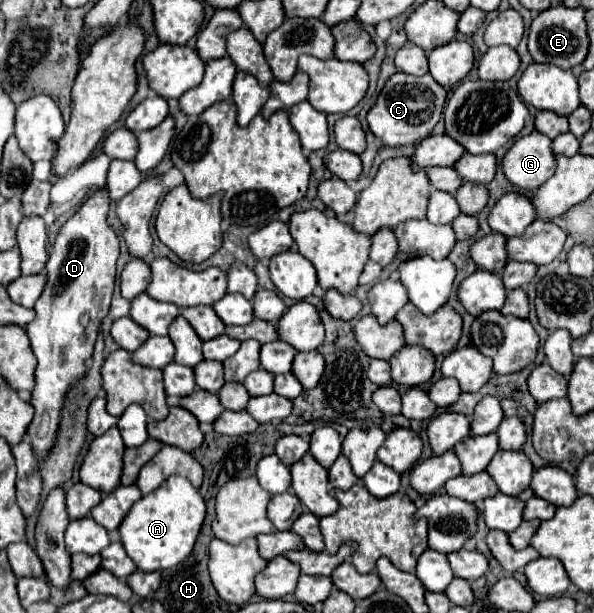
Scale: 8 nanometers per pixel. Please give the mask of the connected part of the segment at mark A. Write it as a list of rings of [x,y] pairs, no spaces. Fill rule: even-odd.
[[[171,476],[157,490],[133,504],[119,526],[119,534],[129,558],[137,564],[137,568],[143,572],[161,572],[177,566],[191,554],[203,520],[205,502],[197,488],[193,488],[193,484],[189,484],[189,480],[183,476]]]

